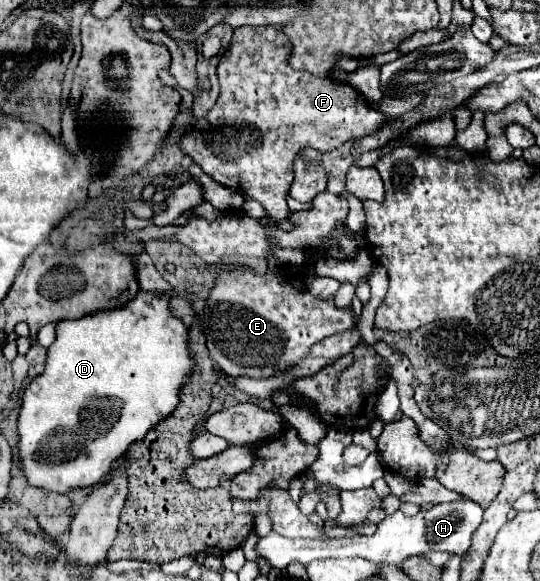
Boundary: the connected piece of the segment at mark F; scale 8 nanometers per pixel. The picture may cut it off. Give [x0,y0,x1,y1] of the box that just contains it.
[179,26,397,220]

